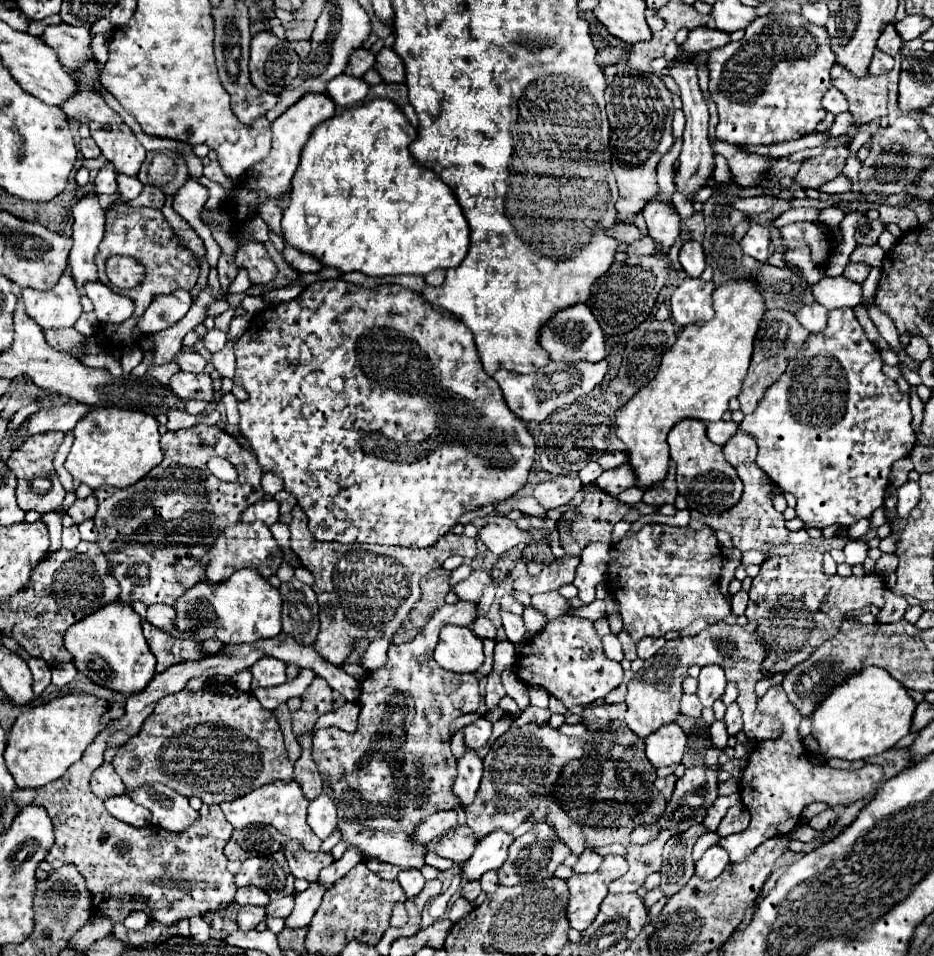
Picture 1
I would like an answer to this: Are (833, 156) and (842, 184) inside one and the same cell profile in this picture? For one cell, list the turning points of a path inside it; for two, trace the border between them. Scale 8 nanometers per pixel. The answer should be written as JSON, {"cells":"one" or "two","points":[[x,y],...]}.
{"cells":"two","points":[[819,189],[822,185],[825,185],[827,182],[832,181],[832,179],[835,179],[836,177],[839,177],[842,174]]}

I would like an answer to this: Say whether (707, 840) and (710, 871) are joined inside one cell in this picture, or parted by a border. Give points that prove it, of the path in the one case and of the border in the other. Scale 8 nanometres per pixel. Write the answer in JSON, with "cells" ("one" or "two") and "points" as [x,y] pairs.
{"cells":"two","points":[[695,864],[702,858],[702,855],[704,855],[704,853],[710,847],[712,847],[712,845],[719,844]]}

